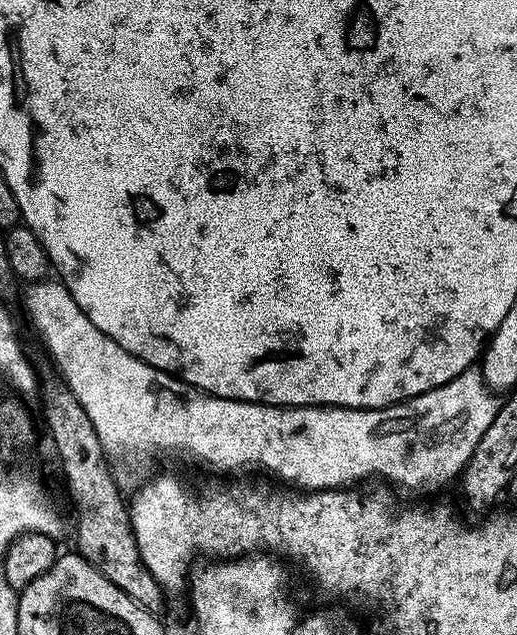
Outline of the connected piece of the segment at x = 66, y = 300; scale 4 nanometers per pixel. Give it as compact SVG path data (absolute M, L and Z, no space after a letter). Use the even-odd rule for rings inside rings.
M59 280L37 281L29 284L27 289L24 309L56 364L55 372L68 384L70 391L74 391L74 399L82 403L82 411L90 415L90 423L102 443L107 460L113 466L121 465L124 469L148 469L155 457L185 453L188 457L209 461L216 469L261 465L277 473L281 482L301 491L343 489L372 476L397 481L404 489L420 489L423 485L455 482L468 464L474 447L478 447L478 439L486 435L486 427L494 423L494 415L500 410L497 394L484 384L484 377L476 367L462 371L450 379L448 385L439 385L409 401L387 405L385 409L342 409L318 405L281 407L215 397L118 347L114 339L98 331L98 327L86 319L82 307L74 303L70 291Z

